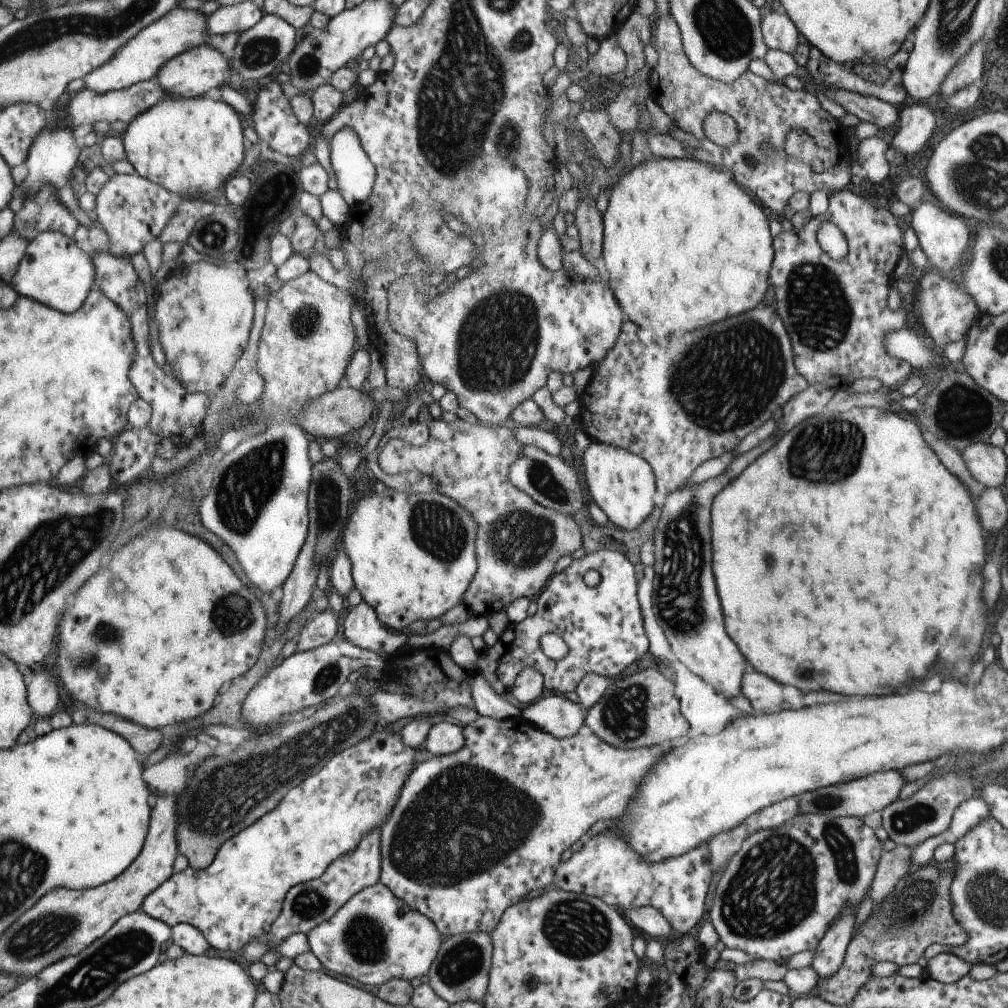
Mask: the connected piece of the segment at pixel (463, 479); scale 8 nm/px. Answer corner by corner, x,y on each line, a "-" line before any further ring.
432,418
427,426
429,436
424,445
416,447
405,444
400,439
390,438
378,453
377,464
387,474
397,476
406,471
426,473
433,480
438,480
435,491
467,508
467,512
471,512
471,518
475,518
476,571
459,604
466,607
469,616
489,618
504,611
507,604
516,598
527,597
534,600
553,576
555,562
561,556
570,556
571,552
581,547
580,532
573,517
541,506
508,479
509,467
522,451
522,445
515,441
514,428
509,424
486,425
479,421
470,424
458,418
453,422

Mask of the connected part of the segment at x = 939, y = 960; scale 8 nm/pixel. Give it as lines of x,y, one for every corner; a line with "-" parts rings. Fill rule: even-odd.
942,952
930,958
924,968
924,975
940,983
954,983
969,972
972,964
959,958
955,953

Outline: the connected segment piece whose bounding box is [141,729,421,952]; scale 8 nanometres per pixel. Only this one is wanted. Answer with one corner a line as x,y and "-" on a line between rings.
384,729
378,733
373,733
369,738
357,743
351,748
343,749
341,752
332,756
320,769
319,772
304,778
299,784
287,790
283,798
275,805
273,810
269,810
262,817
259,817
255,822
228,838
214,854
211,862
202,869
194,869
191,867
184,868
181,872
174,873
173,876
165,882
165,884
158,886
153,893
149,894
142,902
141,910
155,920
164,922
167,926
175,926
178,923
187,923
194,926
207,941
208,946
217,948
221,952
237,952
241,950
244,945
252,941
256,937
264,934
271,926
271,923
277,918
280,913
282,902
287,891
296,884
317,878
324,873
327,865
335,860
338,856
350,853
351,850
358,845
359,840
363,835
370,832
371,829
379,829
382,822
390,815
390,810
398,797
399,789
402,787
403,781
406,781
406,776
410,773
412,766
419,762
421,751
414,751
412,748
405,746
397,734
391,734

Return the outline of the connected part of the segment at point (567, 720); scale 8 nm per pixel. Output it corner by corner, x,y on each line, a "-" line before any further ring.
551,693
545,698
538,698
520,711
520,716
536,729
555,737
569,738
583,725
584,709
568,698

